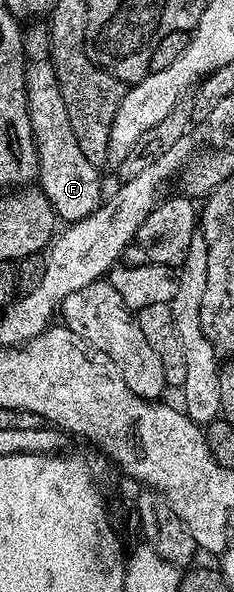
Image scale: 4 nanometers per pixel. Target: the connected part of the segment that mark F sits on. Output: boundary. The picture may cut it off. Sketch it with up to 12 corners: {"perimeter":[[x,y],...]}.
{"perimeter":[[24,30],[37,181],[62,222],[101,205],[67,119],[49,31]]}

